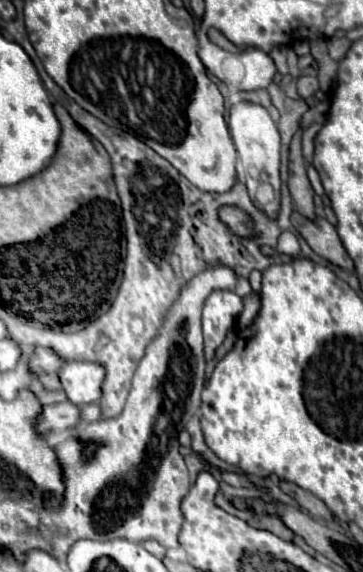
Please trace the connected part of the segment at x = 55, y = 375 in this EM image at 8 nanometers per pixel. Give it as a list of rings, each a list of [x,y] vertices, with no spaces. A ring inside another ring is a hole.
[[[35,346],[29,358],[29,372],[43,384],[45,390],[49,392],[61,390],[61,380],[59,380],[61,364],[63,364],[63,358],[55,350]]]

